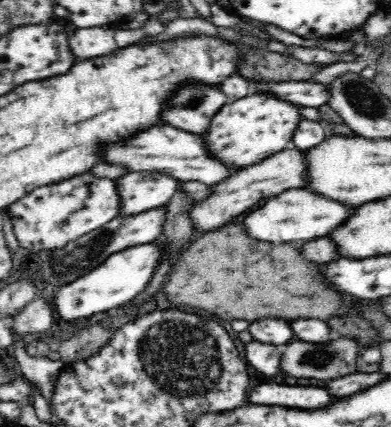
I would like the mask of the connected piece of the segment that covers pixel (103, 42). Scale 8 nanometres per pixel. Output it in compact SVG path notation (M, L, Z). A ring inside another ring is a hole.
M99 26L85 29L72 29L69 45L72 52L80 60L96 58L114 52L119 48L114 39L115 30L109 26Z

